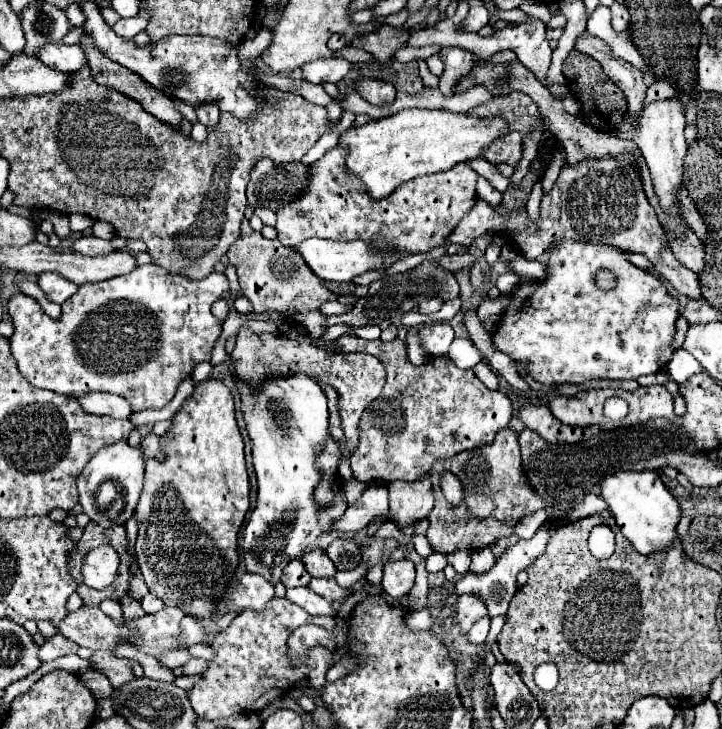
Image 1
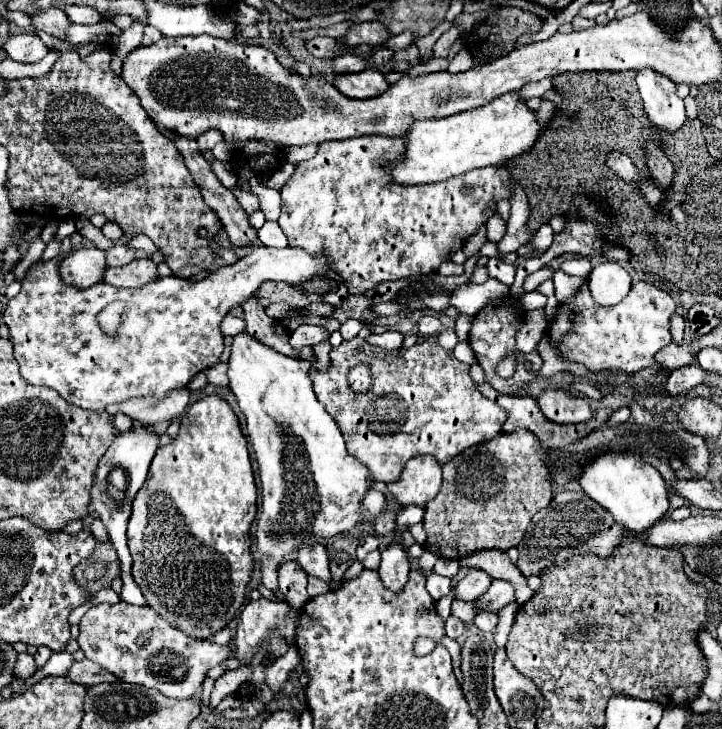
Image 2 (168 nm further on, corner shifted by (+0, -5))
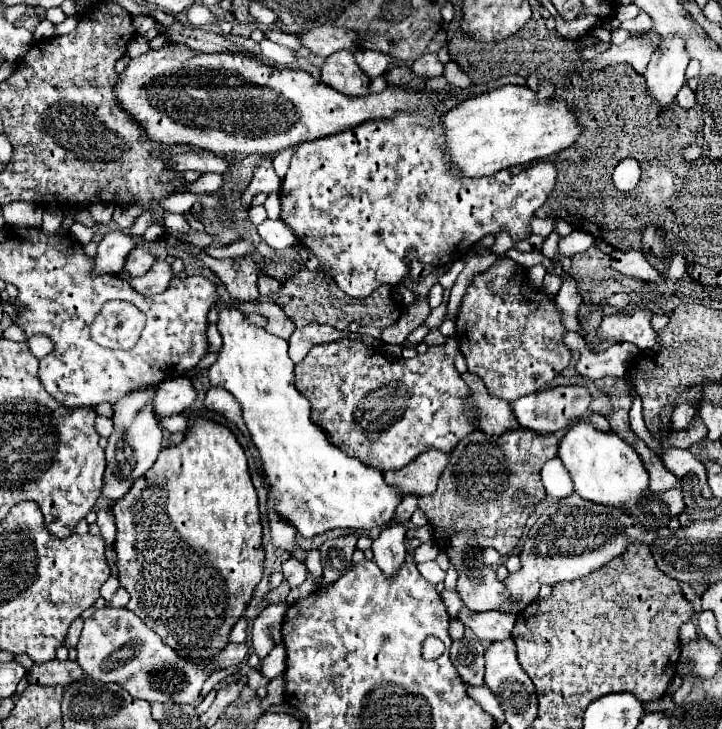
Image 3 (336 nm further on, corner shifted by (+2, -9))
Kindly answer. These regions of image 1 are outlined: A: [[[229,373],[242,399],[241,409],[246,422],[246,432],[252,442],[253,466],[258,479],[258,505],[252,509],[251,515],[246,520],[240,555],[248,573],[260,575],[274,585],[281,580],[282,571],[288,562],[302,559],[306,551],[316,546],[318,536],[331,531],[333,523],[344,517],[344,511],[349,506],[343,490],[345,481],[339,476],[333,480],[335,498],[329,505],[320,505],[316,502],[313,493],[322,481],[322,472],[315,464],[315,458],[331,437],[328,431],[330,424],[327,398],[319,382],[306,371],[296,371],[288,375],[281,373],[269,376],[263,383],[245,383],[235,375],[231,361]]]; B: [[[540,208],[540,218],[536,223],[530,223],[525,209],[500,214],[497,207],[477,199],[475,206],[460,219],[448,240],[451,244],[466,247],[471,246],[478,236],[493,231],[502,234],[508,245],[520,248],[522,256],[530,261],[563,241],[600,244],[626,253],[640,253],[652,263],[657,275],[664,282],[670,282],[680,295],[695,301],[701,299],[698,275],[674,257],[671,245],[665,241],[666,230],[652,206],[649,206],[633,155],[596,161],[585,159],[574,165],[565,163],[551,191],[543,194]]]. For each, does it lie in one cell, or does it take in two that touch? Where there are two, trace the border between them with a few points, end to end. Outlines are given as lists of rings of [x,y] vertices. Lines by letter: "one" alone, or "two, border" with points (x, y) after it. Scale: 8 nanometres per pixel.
A: one
B: one

